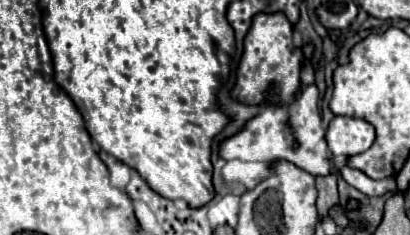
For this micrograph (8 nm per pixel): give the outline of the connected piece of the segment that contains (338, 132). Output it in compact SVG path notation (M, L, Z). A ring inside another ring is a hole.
M335 116L327 128L327 144L333 156L355 156L371 148L375 128L361 118Z

